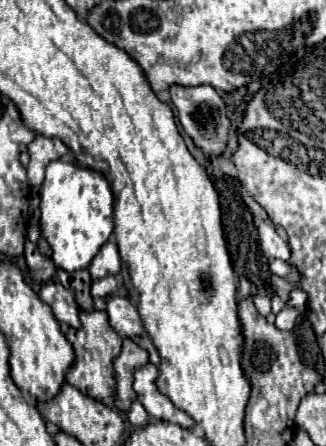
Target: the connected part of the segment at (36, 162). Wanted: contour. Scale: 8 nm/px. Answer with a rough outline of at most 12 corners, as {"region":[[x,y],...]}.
{"region":[[38,134],[28,144],[27,181],[39,192],[48,162],[68,154],[58,138]]}

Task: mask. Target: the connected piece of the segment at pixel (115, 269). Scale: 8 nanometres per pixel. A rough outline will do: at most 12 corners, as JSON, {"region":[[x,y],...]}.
{"region":[[118,246],[100,248],[88,272],[92,280],[120,272]]}

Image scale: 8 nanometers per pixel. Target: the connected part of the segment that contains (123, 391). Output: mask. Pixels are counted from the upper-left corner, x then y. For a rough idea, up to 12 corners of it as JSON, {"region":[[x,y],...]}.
{"region":[[124,338],[114,358],[116,408],[136,400],[132,372],[148,362],[148,352]]}

